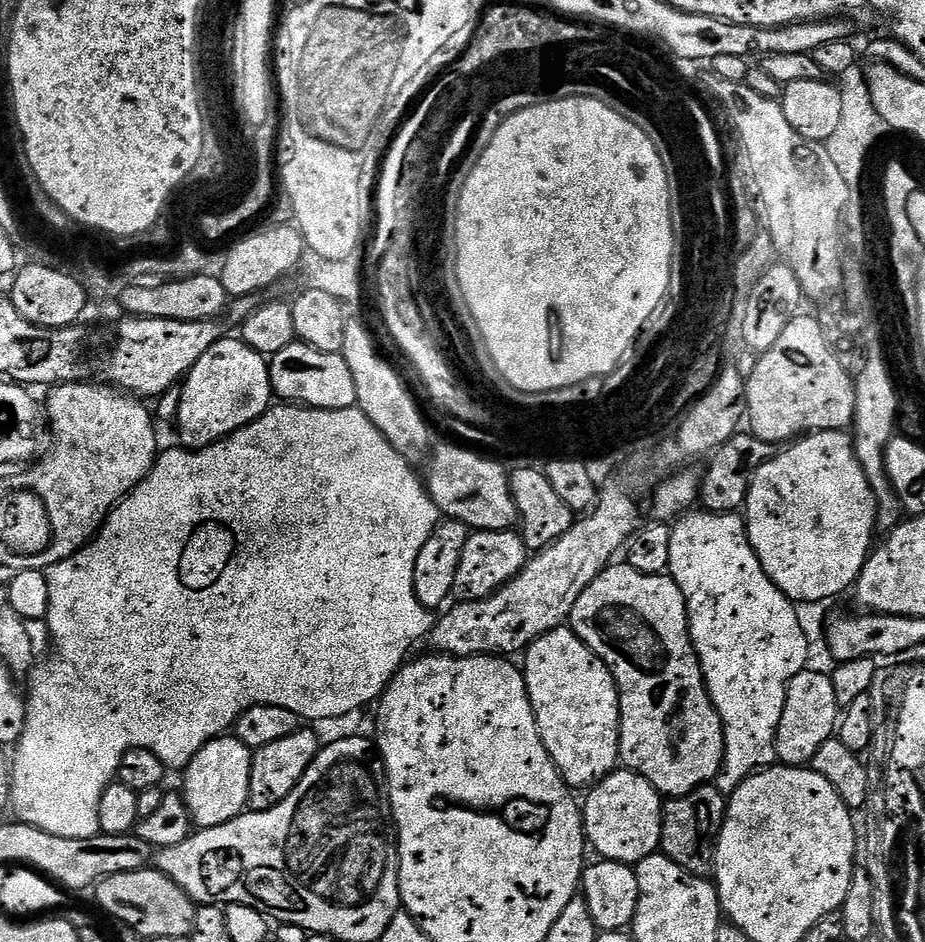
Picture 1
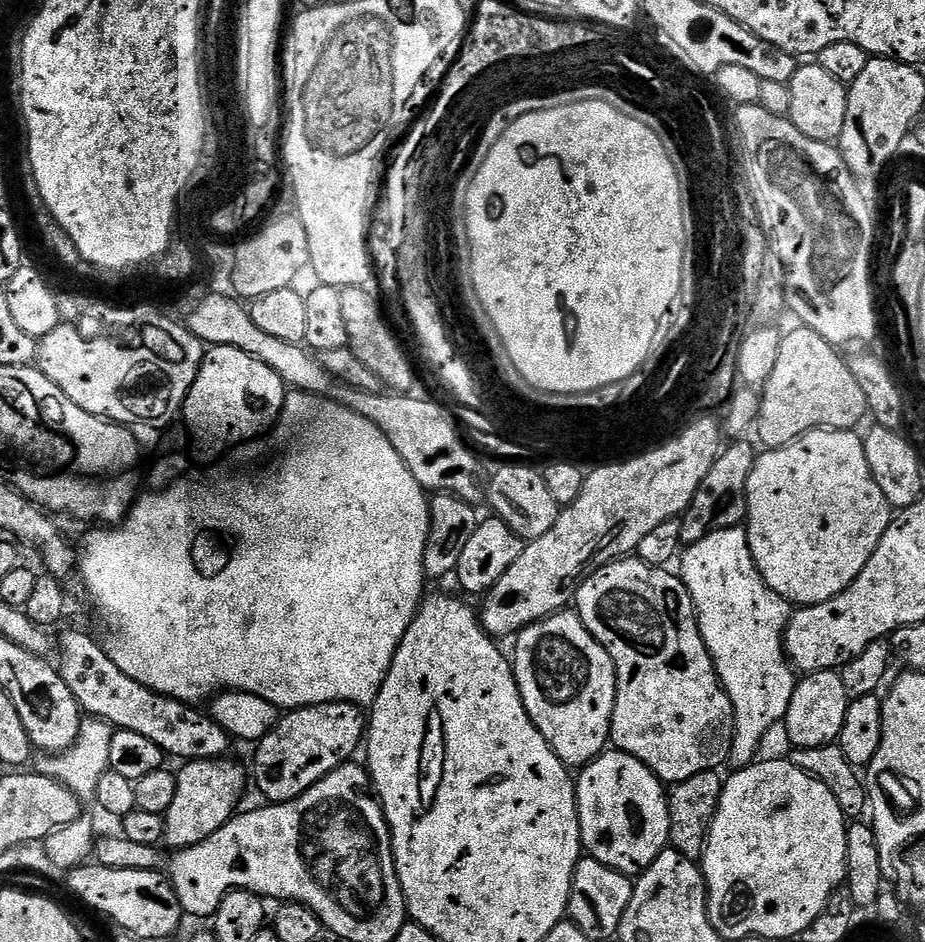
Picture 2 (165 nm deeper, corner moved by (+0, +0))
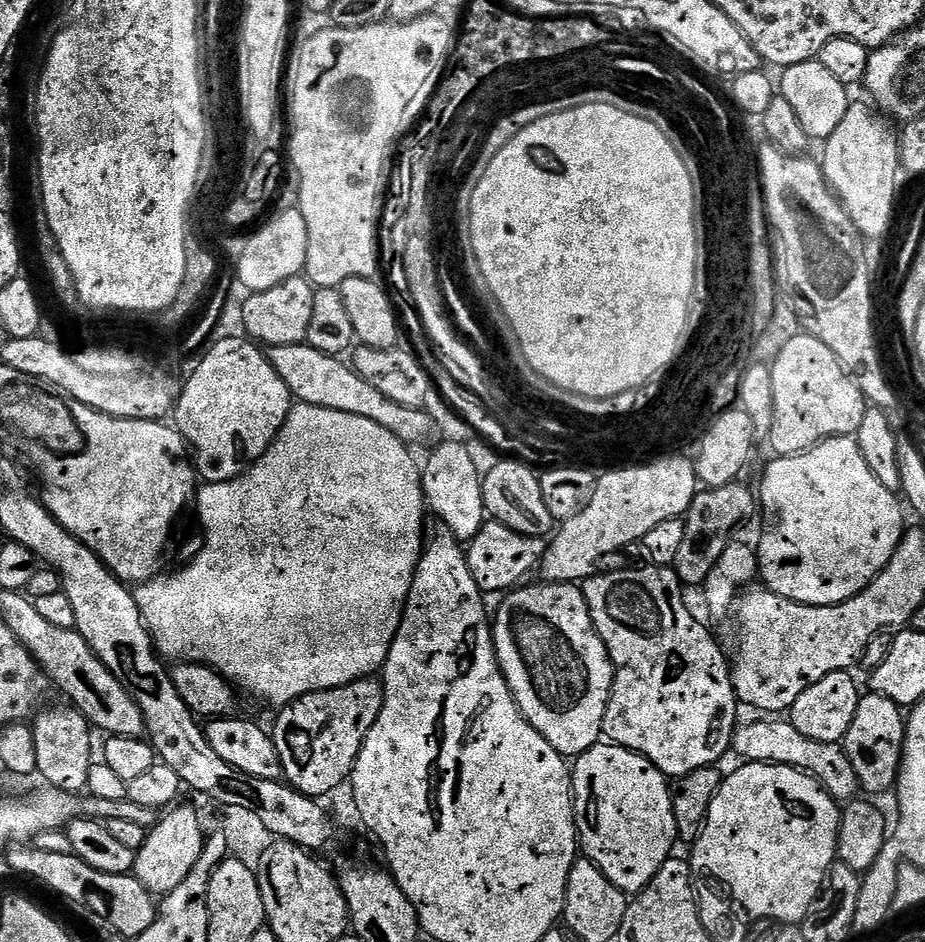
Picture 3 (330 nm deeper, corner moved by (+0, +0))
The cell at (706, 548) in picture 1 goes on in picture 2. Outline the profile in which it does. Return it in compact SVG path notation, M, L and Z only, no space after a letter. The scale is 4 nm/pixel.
M747 527L727 528L726 530L718 530L717 532L706 534L706 538L687 545L687 547L683 549L682 555L678 560L678 565L679 564L678 575L688 588L692 604L696 608L696 621L698 622L698 630L702 634L702 642L706 642L706 650L714 662L720 684L726 690L726 694L730 698L732 709L734 710L734 722L736 725L734 726L734 734L732 735L731 763L733 765L736 763L736 766L747 766L757 759L756 751L759 750L760 743L767 738L768 731L770 731L775 724L777 727L777 725L783 721L784 715L790 710L790 698L794 698L794 690L798 683L798 676L788 659L787 652L784 651L784 631L788 629L788 619L792 617L794 611L793 605L789 603L789 601L783 600L783 598L760 577L760 572L756 569L754 558L750 554Z

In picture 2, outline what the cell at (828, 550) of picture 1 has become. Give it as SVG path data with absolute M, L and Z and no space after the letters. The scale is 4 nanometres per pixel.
M816 428L813 432L807 432L805 436L800 436L792 444L787 444L785 448L774 448L764 450L757 455L756 465L754 470L750 470L750 478L748 479L748 518L746 527L748 530L748 541L750 542L750 554L756 563L756 569L760 572L760 577L763 578L766 584L769 584L774 591L780 595L783 600L791 602L796 606L807 606L809 604L821 604L827 600L833 600L838 594L842 594L854 582L854 578L858 578L858 574L862 574L862 570L866 566L866 562L870 562L870 554L874 554L874 550L878 546L878 542L882 542L882 534L886 534L886 530L891 526L894 519L894 509L892 503L886 498L886 494L882 494L882 486L878 486L878 482L874 482L874 474L870 470L870 462L866 462L866 450L861 433L856 430L841 430L839 428Z

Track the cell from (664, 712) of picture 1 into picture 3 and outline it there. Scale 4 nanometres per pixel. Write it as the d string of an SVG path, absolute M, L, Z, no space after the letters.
M643 567L620 568L601 576L589 575L582 584L584 601L588 603L596 633L602 638L614 669L603 735L620 748L646 757L665 776L679 778L694 770L719 765L719 760L729 755L732 733L738 727L733 669L711 630L688 609L684 601L685 589L675 571L671 567Z

